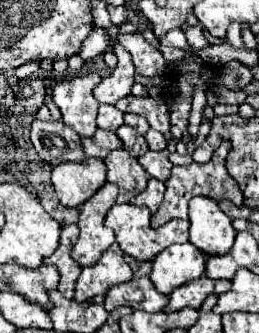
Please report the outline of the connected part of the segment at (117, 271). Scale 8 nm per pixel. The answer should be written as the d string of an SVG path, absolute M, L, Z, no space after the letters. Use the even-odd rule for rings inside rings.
M104 251L96 265L82 267L82 275L76 281L76 301L86 301L96 295L104 295L110 285L124 283L132 279L132 271L122 255L114 251Z

